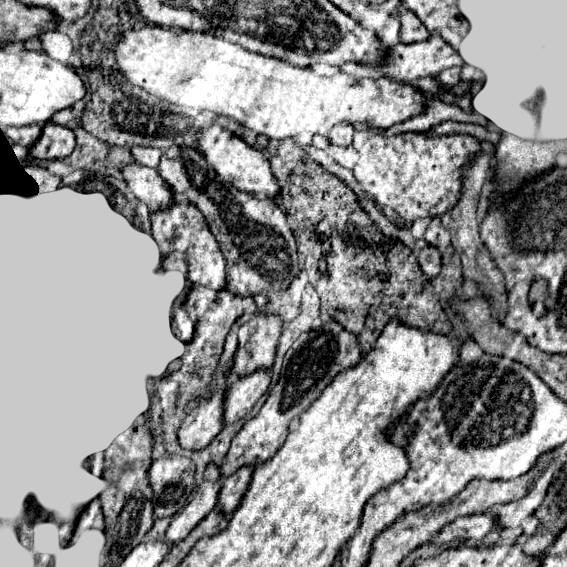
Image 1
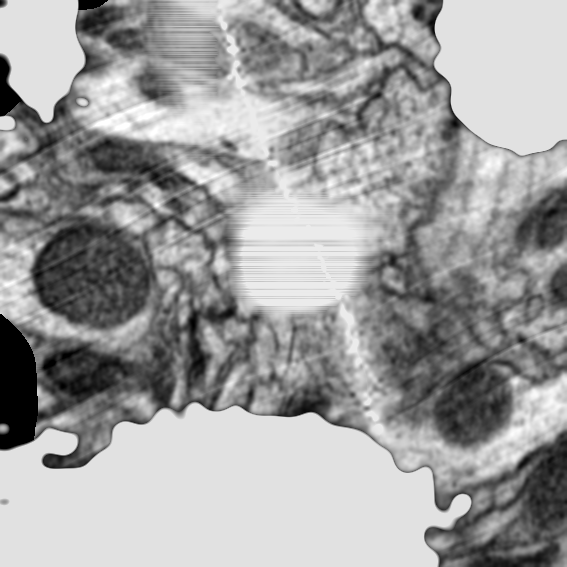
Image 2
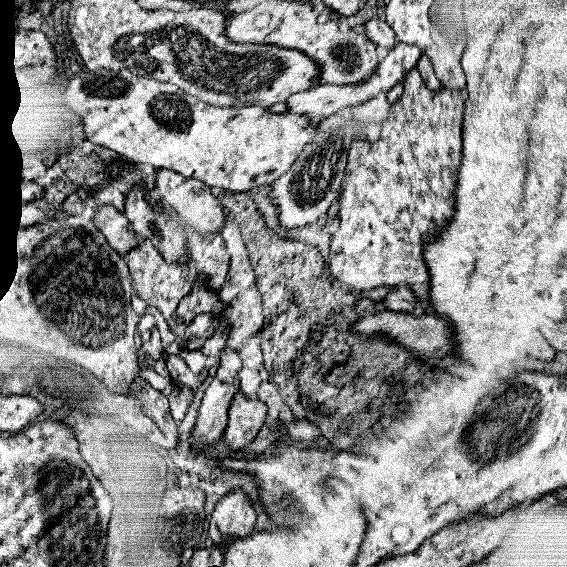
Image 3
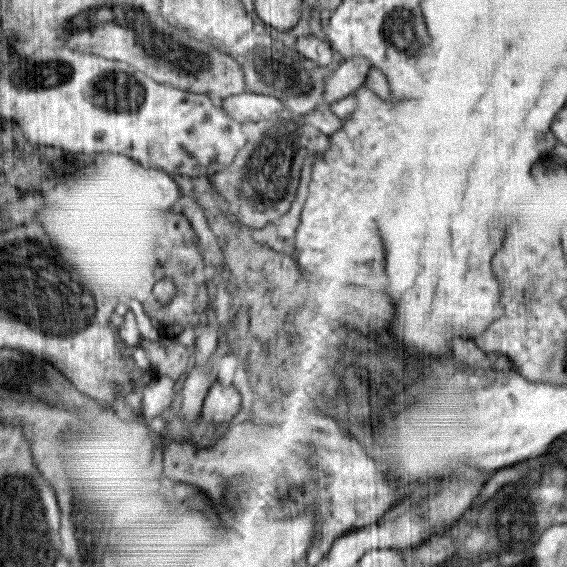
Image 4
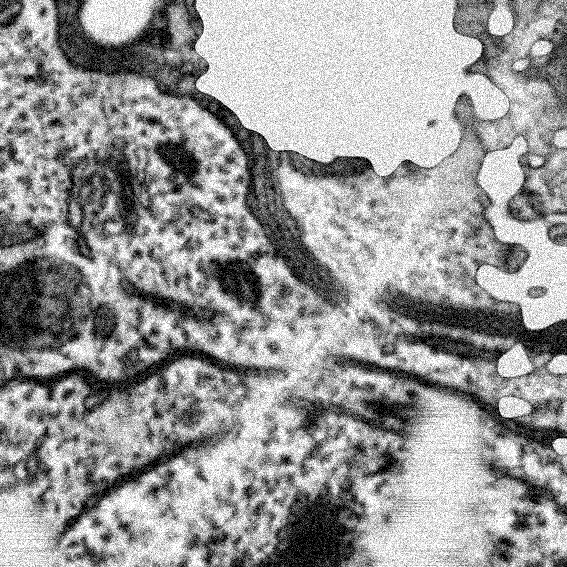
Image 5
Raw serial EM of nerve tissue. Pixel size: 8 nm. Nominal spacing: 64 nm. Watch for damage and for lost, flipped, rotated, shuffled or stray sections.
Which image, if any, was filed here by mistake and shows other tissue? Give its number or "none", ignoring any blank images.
5

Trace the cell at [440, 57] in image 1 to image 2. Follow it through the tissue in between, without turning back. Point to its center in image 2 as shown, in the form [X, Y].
[365, 69]

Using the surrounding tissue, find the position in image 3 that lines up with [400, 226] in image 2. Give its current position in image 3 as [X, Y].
[419, 257]

